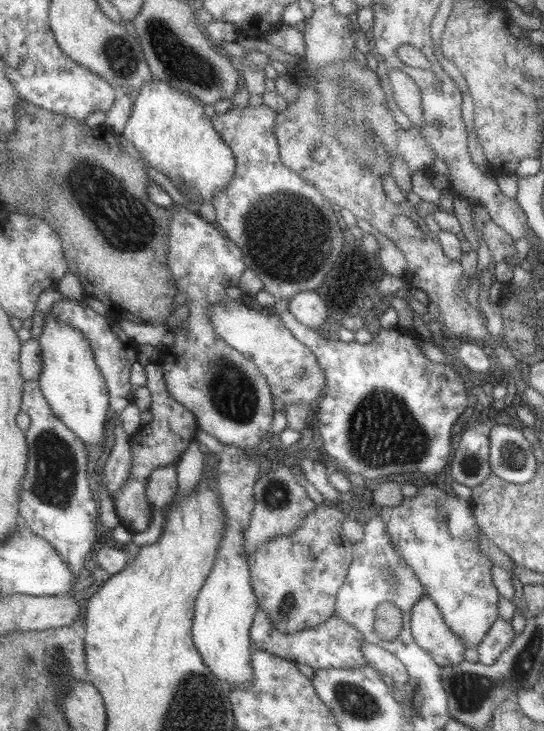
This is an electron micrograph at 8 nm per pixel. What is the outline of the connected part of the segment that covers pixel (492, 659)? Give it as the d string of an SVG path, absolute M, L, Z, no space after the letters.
M501 617L493 624L485 640L477 646L479 652L479 662L486 666L492 666L497 663L497 659L513 644L517 637L510 620L503 620Z

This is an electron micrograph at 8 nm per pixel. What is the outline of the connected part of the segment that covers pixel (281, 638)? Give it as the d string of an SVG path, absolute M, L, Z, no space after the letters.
M260 608L260 612L255 617L251 635L253 641L252 651L265 649L271 654L279 655L295 663L307 665L314 670L369 666L364 650L361 649L366 642L363 633L355 625L349 624L337 614L329 618L329 621L323 625L302 630L300 633L285 634L281 633L273 624L273 619L269 617L269 613Z

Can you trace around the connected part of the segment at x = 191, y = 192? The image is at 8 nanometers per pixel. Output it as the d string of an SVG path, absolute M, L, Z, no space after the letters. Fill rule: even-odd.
M153 78L153 81L147 81L143 85L139 96L136 97L131 118L123 135L135 144L135 148L149 160L153 167L173 180L177 189L181 190L192 204L189 206L193 208L197 208L201 202L212 202L216 194L221 193L232 183L233 177L237 176L236 154L217 132L212 117L205 114L203 103L186 92L174 89L171 84L161 79Z

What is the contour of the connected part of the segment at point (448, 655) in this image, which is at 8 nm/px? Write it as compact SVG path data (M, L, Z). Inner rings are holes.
M425 594L417 600L412 610L412 633L441 667L461 664L465 661L467 645L449 627L435 599Z

